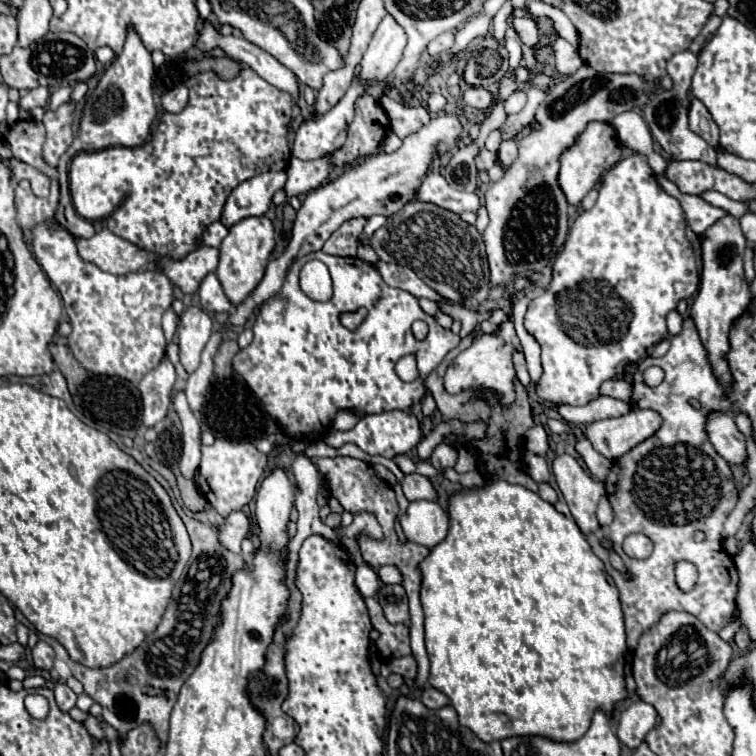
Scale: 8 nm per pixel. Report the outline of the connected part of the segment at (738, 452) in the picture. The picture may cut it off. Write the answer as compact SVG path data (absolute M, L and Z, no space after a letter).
M721 412L709 414L707 434L709 434L715 450L729 464L745 466L745 462L749 460L747 438L743 436L743 432L737 428L737 424L733 422L733 418L729 414L721 414Z

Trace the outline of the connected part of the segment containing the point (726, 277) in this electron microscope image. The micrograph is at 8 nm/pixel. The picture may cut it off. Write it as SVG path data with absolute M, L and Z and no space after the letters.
M731 214L719 218L699 238L703 254L703 272L697 296L691 306L691 318L695 320L695 326L701 334L701 342L709 352L709 362L715 374L719 376L723 386L731 386L731 374L725 360L729 350L729 330L733 320L739 318L751 304L751 290L743 270L743 250L747 246L747 240L739 228L739 220Z

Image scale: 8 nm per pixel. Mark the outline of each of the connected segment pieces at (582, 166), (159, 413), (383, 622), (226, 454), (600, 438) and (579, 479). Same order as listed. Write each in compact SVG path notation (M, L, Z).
M589 122L583 134L577 138L577 142L573 142L559 156L559 186L567 202L571 206L581 204L585 194L597 186L603 172L607 172L611 166L615 166L615 162L619 162L621 154L623 154L623 148L621 148L621 142L617 140L615 128L607 122Z
M163 358L161 364L155 370L147 372L139 382L139 392L143 398L143 424L147 428L155 426L165 418L167 408L171 406L173 384L175 368L167 358Z
M365 598L365 604L367 604L367 610L369 610L371 624L379 632L375 646L379 650L381 658L391 660L391 658L401 658L401 656L411 654L409 628L405 624L389 624L387 618L383 616L381 606L373 598Z
M215 440L211 446L201 446L201 466L197 474L197 484L205 494L207 502L223 516L247 506L259 486L261 474L267 466L267 456L261 454L251 442L229 442Z
M631 408L625 416L597 420L585 426L585 436L591 440L597 452L601 452L609 460L617 460L621 454L653 436L659 426L659 412Z
M569 454L557 456L551 464L551 470L579 530L583 534L595 532L599 528L599 520L595 516L597 502L605 494L603 482L595 482Z

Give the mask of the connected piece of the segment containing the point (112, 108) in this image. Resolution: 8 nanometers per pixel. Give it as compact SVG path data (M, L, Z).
M127 26L127 40L123 52L111 62L111 66L105 70L103 78L99 80L95 92L87 98L85 110L83 110L83 120L81 120L81 132L69 146L67 154L59 158L59 184L61 184L61 202L59 202L59 212L57 220L65 226L67 232L71 232L77 238L91 238L95 234L95 228L89 220L81 218L77 210L73 208L73 200L69 194L69 164L71 158L79 152L95 152L95 150L105 150L111 146L141 146L149 132L151 124L157 118L157 108L153 102L153 62L149 50L143 46L139 34L135 32L133 26Z

